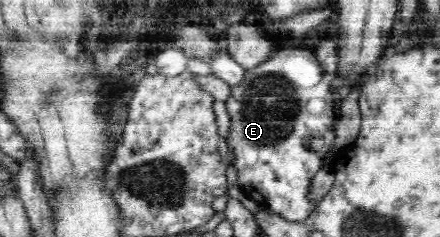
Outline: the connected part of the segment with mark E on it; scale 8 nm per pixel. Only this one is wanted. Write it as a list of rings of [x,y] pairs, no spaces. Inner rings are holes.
[[[285,48],[259,65],[246,70],[243,81],[230,86],[231,95],[225,101],[231,118],[227,145],[235,156],[233,165],[237,170],[242,191],[262,208],[267,208],[289,221],[303,221],[310,216],[313,205],[307,197],[311,179],[323,167],[323,157],[333,147],[334,123],[338,117],[338,101],[333,99],[332,78],[337,72],[327,75],[315,54],[304,48]]]

